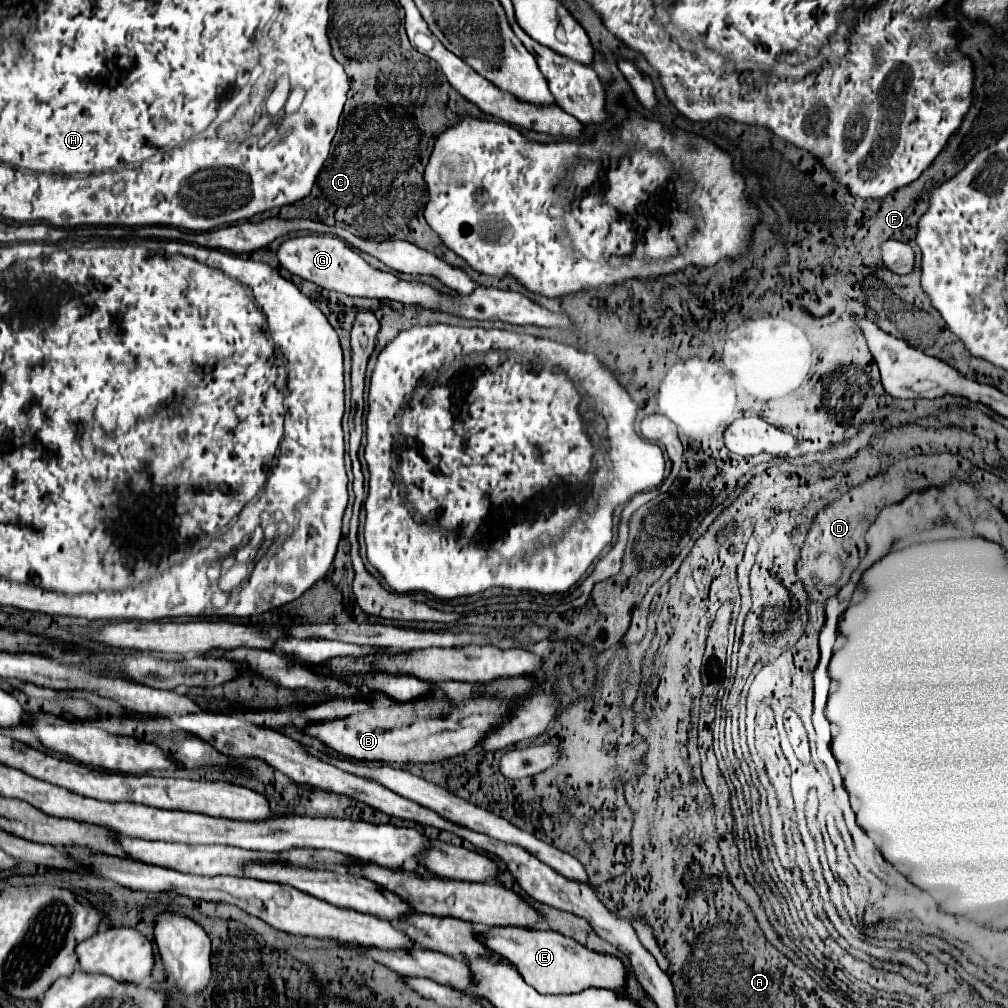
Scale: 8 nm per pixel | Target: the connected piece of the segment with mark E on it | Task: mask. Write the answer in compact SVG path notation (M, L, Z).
M485 928L481 940L499 956L511 960L527 984L543 994L571 994L585 988L607 988L623 994L627 986L627 972L623 962L613 954L599 954L553 930L527 930L527 928Z

